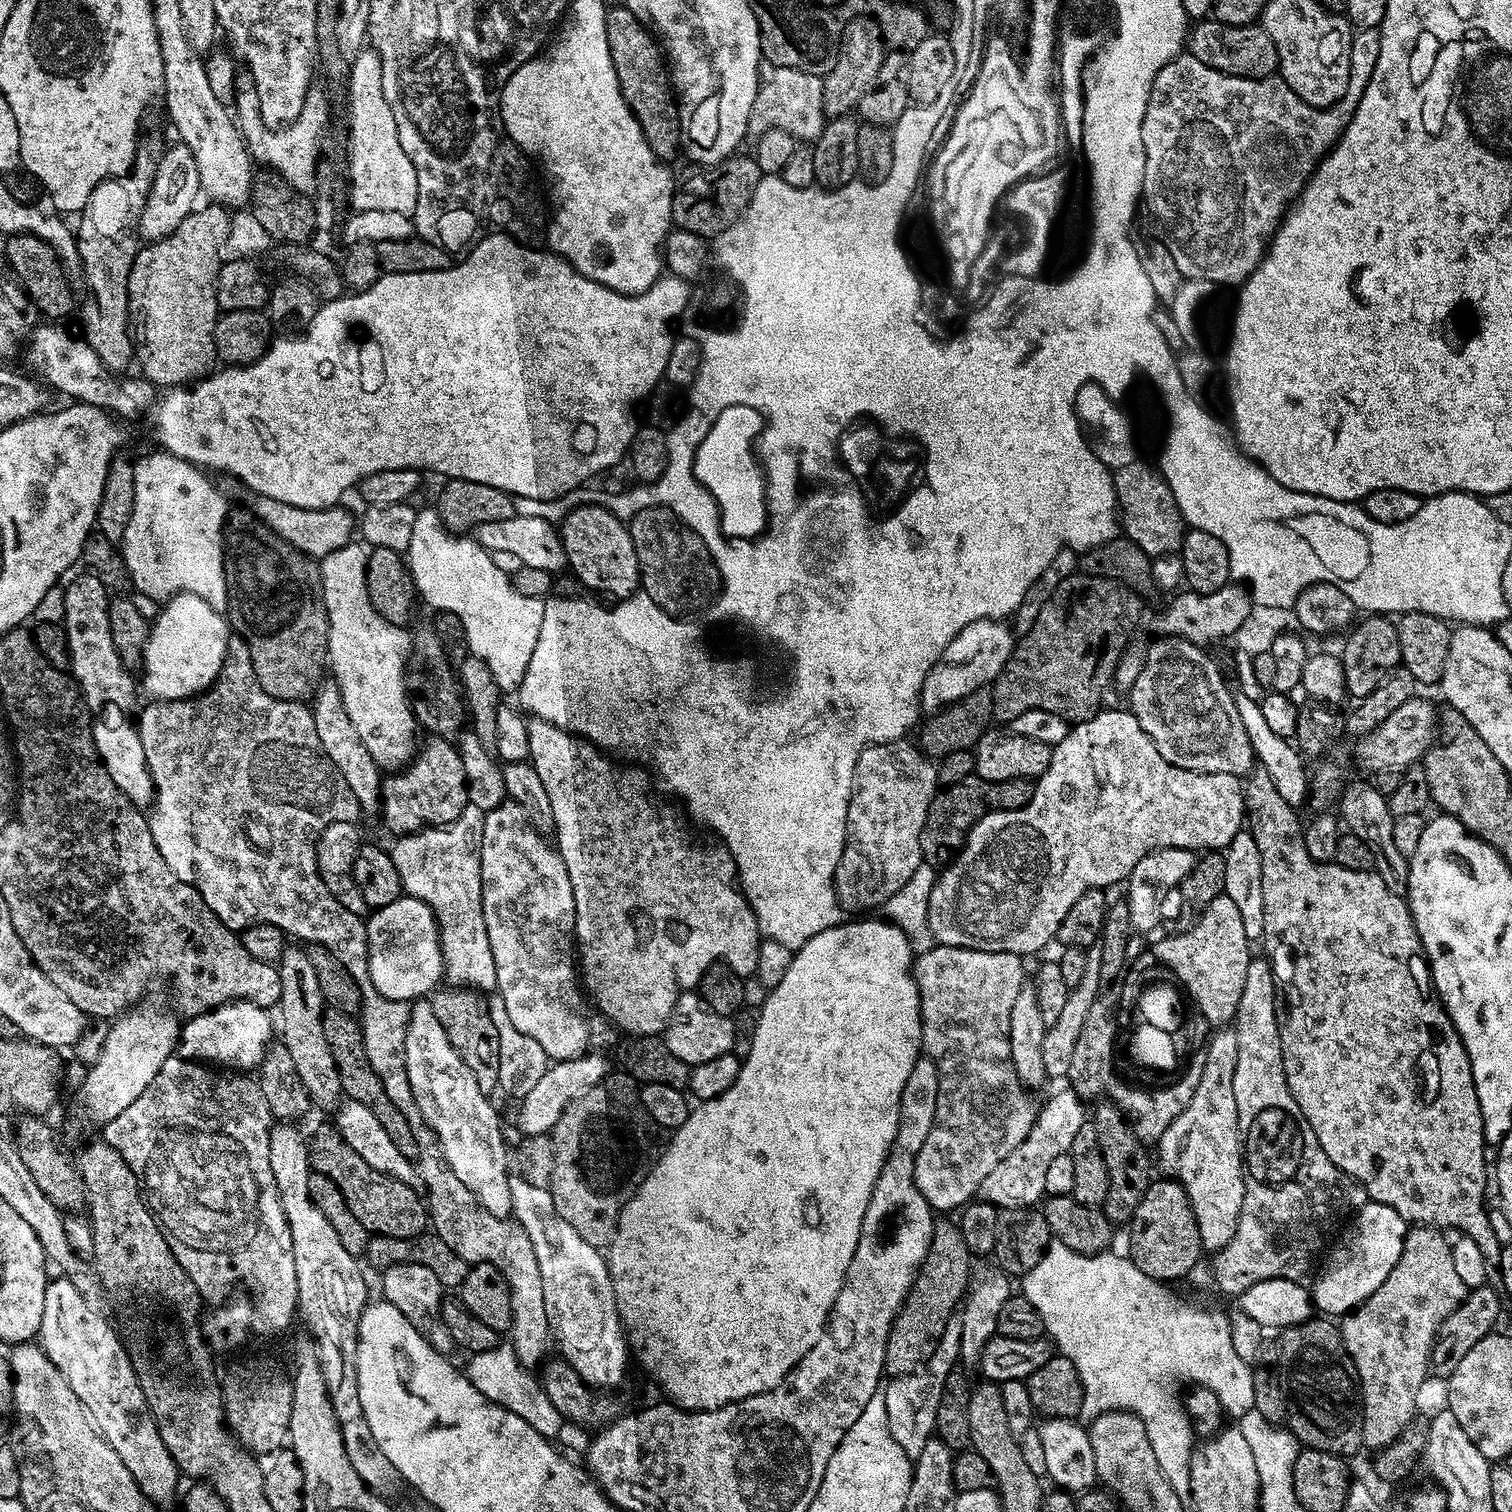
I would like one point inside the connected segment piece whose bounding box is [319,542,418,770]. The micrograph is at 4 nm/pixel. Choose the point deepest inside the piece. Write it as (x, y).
(369, 657)

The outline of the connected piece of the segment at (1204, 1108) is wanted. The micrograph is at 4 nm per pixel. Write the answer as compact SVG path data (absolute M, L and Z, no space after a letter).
M1224 1026L1212 1036L1212 1044L1207 1045L1208 1053L1206 1054L1206 1066L1203 1067L1202 1082L1198 1085L1198 1090L1194 1090L1194 1098L1190 1098L1190 1106L1186 1110L1182 1110L1182 1114L1178 1114L1178 1118L1174 1118L1174 1122L1170 1122L1170 1126L1166 1126L1166 1134L1162 1134L1162 1138L1158 1141L1158 1149L1160 1148L1160 1160L1158 1156L1158 1168L1160 1168L1165 1177L1171 1178L1179 1182L1186 1190L1188 1195L1188 1205L1194 1210L1194 1218L1198 1222L1198 1232L1200 1234L1200 1247L1205 1253L1215 1254L1227 1246L1230 1238L1234 1238L1236 1227L1240 1221L1240 1211L1242 1210L1242 1202L1244 1201L1244 1158L1242 1155L1242 1137L1240 1134L1240 1123L1238 1122L1238 1102L1234 1102L1234 1068L1238 1066L1238 1034L1231 1027Z

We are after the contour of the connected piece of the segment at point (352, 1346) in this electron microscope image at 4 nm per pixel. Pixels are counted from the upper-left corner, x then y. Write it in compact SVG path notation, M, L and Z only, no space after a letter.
M280 1122L270 1131L270 1170L274 1170L274 1182L278 1190L278 1198L282 1202L282 1210L286 1214L286 1222L290 1226L290 1242L294 1242L294 1270L298 1274L298 1305L299 1315L304 1316L304 1324L308 1327L307 1335L316 1346L318 1362L322 1366L322 1378L326 1378L326 1390L330 1398L330 1406L334 1406L334 1418L338 1418L338 1426L342 1432L342 1446L346 1446L346 1458L350 1458L350 1466L358 1470L358 1478L371 1492L385 1498L392 1498L402 1481L394 1466L382 1454L378 1442L374 1442L374 1434L370 1434L370 1425L366 1422L366 1414L362 1411L362 1402L358 1398L358 1370L356 1369L356 1339L358 1338L358 1322L364 1313L364 1305L369 1303L368 1284L360 1273L361 1261L345 1250L338 1239L334 1226L314 1206L310 1198L308 1185L309 1145L305 1137L300 1137L297 1125L292 1122Z

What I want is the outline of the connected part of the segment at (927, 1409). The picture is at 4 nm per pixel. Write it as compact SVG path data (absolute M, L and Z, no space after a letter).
M953 1318L946 1326L934 1354L928 1360L926 1370L911 1372L908 1376L891 1377L883 1385L890 1434L894 1434L894 1442L898 1442L898 1446L902 1446L902 1450L906 1450L908 1456L915 1458L918 1454L922 1454L922 1446L926 1446L926 1442L933 1439L938 1406L942 1402L942 1390L946 1386L946 1378L954 1371L960 1360L961 1334L962 1326L959 1319Z

